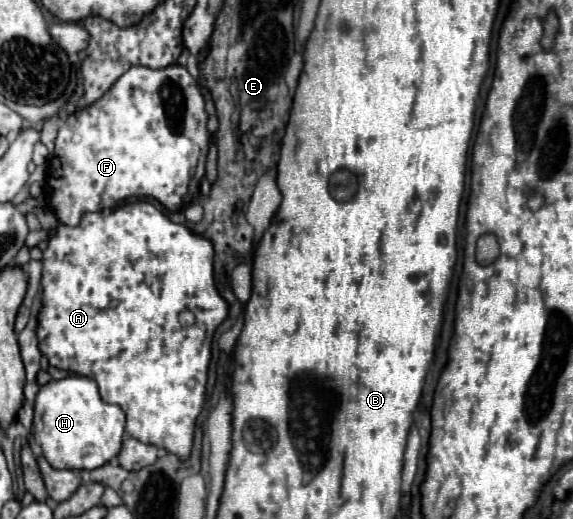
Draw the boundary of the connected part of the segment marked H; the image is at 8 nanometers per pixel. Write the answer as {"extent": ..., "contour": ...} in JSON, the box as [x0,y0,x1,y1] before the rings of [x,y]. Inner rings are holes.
{"extent":[31,376,125,470],"contour":[[[67,376],[47,382],[37,392],[31,431],[55,470],[93,470],[119,454],[125,436],[125,412],[105,404],[91,378]]]}

